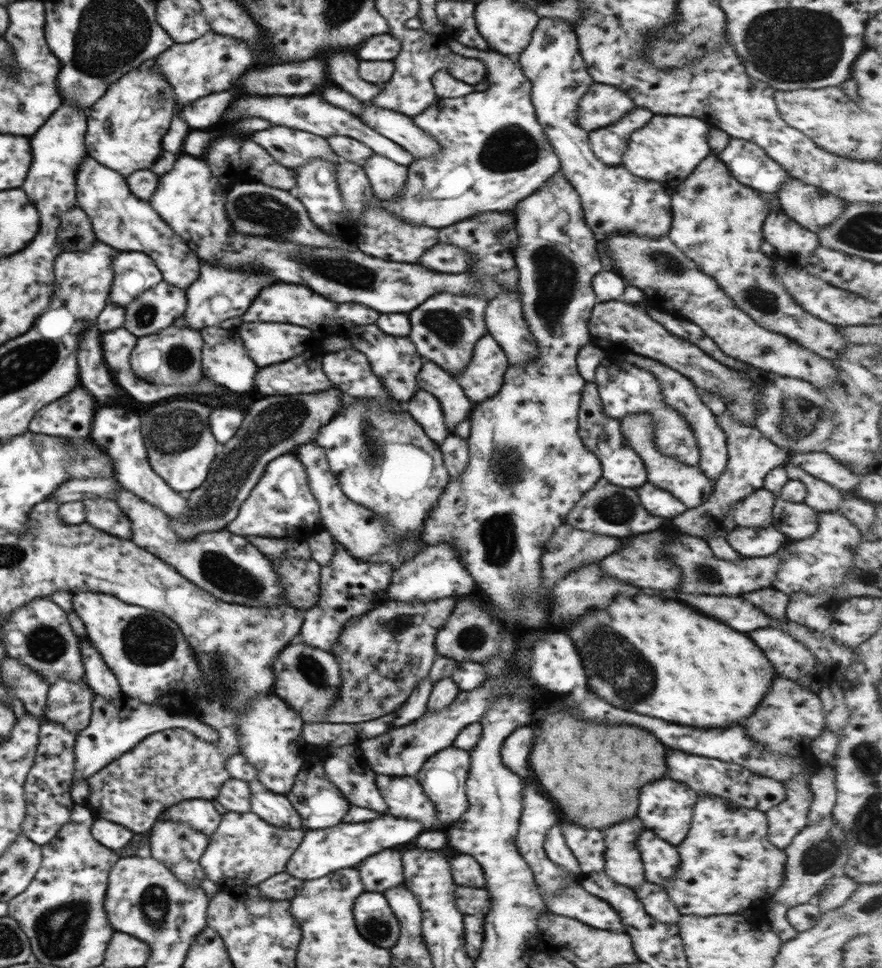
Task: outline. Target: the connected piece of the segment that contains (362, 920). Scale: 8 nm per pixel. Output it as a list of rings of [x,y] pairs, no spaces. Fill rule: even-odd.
[[[382,893],[360,894],[353,915],[360,935],[374,946],[391,949],[400,938],[400,921]]]

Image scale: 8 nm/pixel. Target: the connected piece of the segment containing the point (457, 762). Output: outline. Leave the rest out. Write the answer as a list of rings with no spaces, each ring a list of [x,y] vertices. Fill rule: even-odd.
[[[452,744],[447,749],[442,749],[433,754],[422,768],[415,774],[416,780],[422,785],[428,798],[435,804],[438,818],[446,824],[458,820],[468,808],[468,799],[465,793],[466,779],[469,775],[471,758],[467,750],[456,748]]]

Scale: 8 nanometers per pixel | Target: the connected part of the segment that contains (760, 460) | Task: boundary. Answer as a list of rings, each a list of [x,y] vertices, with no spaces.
[[[728,410],[714,416],[714,418],[716,418],[720,428],[724,429],[727,436],[728,462],[725,471],[715,482],[714,492],[711,493],[706,502],[697,507],[687,508],[686,512],[680,514],[678,518],[670,520],[670,522],[674,522],[673,525],[676,526],[680,533],[701,538],[705,535],[714,536],[723,541],[729,531],[737,527],[732,518],[728,516],[731,506],[748,495],[752,495],[756,490],[762,489],[765,476],[772,469],[788,462],[790,451],[776,446],[755,426],[746,426],[738,423],[734,419],[734,415],[728,413]]]

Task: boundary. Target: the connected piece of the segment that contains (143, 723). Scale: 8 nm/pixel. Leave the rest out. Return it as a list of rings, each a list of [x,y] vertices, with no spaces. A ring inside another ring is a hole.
[[[121,694],[120,698],[109,700],[95,695],[92,701],[92,714],[88,726],[76,734],[74,745],[75,773],[74,780],[88,778],[102,770],[110,761],[122,756],[127,750],[134,748],[142,739],[162,732],[168,728],[186,728],[188,732],[204,742],[217,742],[219,734],[210,725],[204,724],[194,713],[170,714],[170,710],[158,704],[144,704],[137,698]]]

